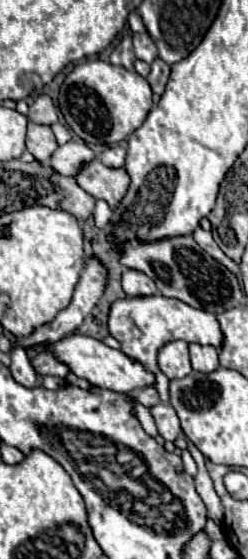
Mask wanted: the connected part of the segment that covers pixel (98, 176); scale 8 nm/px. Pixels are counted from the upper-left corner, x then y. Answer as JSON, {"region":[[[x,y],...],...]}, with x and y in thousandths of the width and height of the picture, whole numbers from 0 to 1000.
{"region":[[[371,284],[363,292],[347,292],[298,320],[371,352],[435,360],[452,374],[484,363],[524,327],[500,302],[444,302],[411,295],[403,284]]]}

